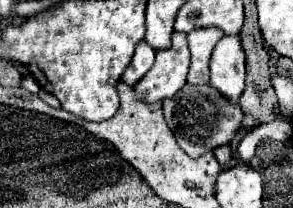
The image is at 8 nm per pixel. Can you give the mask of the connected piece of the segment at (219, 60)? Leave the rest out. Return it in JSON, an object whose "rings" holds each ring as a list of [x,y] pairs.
{"rings":[[[225,35],[211,57],[211,85],[219,89],[229,101],[239,103],[239,93],[245,87],[245,49],[241,43],[241,35]]]}

